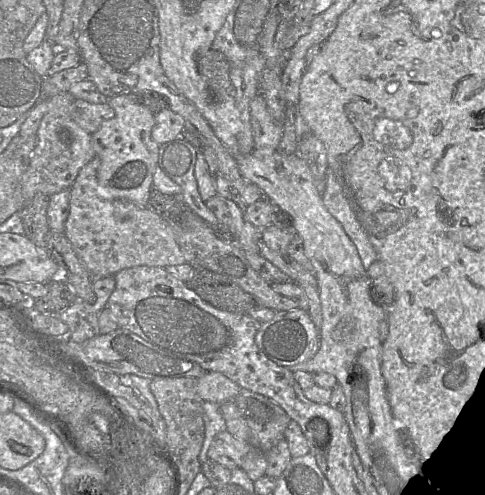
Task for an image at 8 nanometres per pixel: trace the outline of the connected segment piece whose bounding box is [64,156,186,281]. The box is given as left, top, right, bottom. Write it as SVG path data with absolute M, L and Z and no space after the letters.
M94 156L80 169L70 188L69 214L64 231L92 281L135 266L167 267L185 263L166 218L148 207L138 207L123 199L105 199L98 194L99 166L100 159Z

